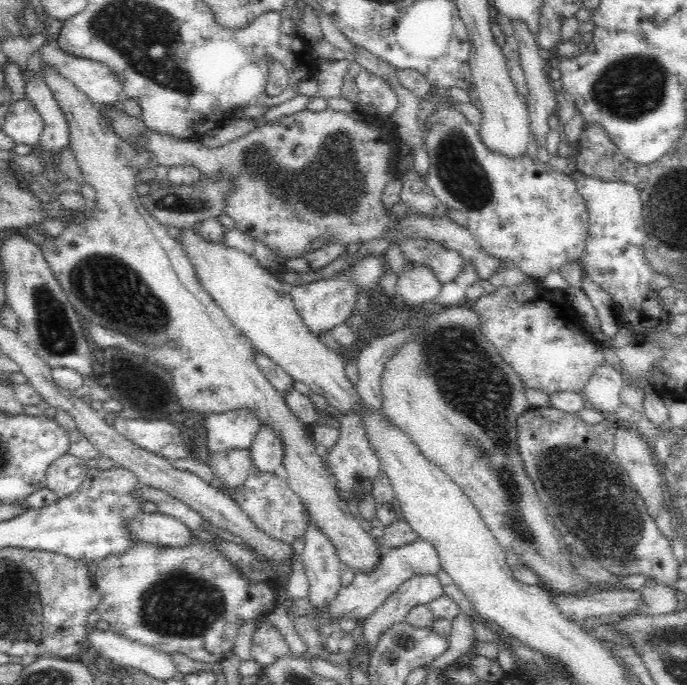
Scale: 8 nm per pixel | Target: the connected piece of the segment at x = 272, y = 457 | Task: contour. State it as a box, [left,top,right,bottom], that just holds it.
[249,424,283,474]

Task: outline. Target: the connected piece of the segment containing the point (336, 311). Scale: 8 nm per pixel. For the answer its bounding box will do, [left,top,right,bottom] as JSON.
[290,254,384,336]

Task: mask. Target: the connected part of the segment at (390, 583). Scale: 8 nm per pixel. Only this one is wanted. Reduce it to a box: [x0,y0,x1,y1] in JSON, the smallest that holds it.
[307,538,441,623]

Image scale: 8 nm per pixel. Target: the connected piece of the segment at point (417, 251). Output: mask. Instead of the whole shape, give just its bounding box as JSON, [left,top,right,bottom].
[399,237,465,284]

